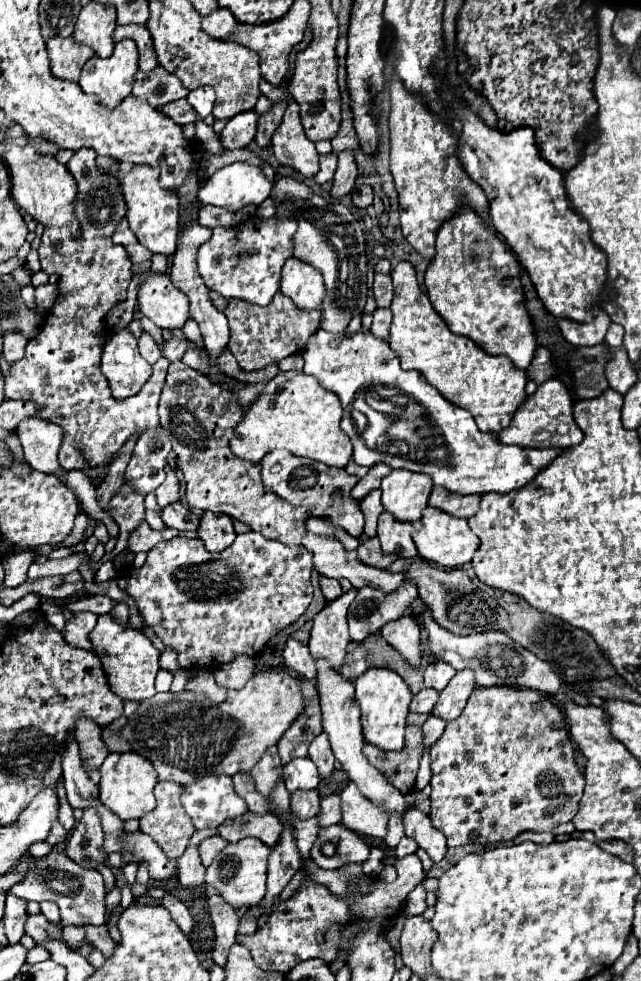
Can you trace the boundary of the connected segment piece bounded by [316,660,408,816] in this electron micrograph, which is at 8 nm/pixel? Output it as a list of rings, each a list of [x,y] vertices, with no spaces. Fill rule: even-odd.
[[[318,660],[316,668],[318,668],[316,688],[318,688],[318,696],[320,696],[320,706],[322,706],[322,728],[330,738],[332,752],[334,752],[336,760],[342,764],[342,770],[360,788],[360,792],[368,800],[372,800],[372,804],[382,806],[388,816],[404,814],[408,808],[404,794],[400,790],[392,788],[392,784],[388,784],[384,780],[384,776],[362,754],[364,738],[362,738],[362,726],[360,726],[360,708],[354,700],[354,684],[344,680],[338,672],[334,672],[324,660]]]

